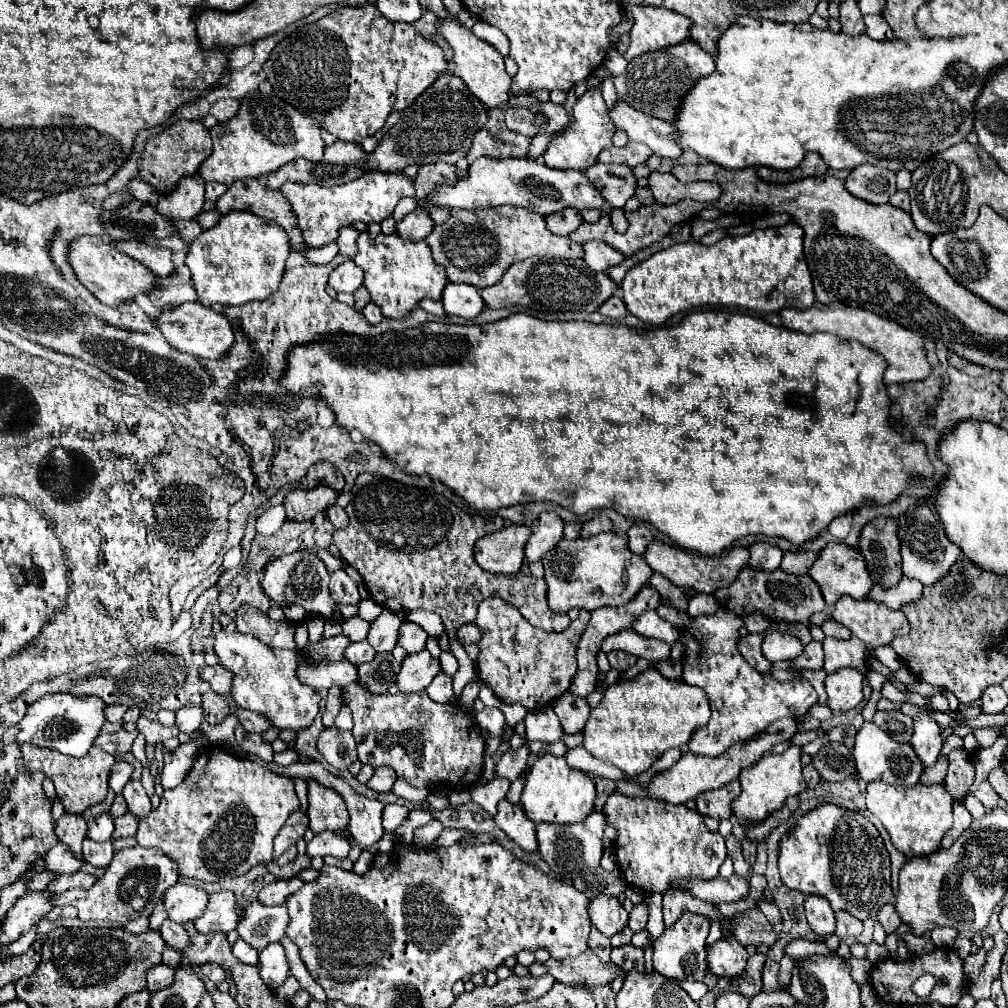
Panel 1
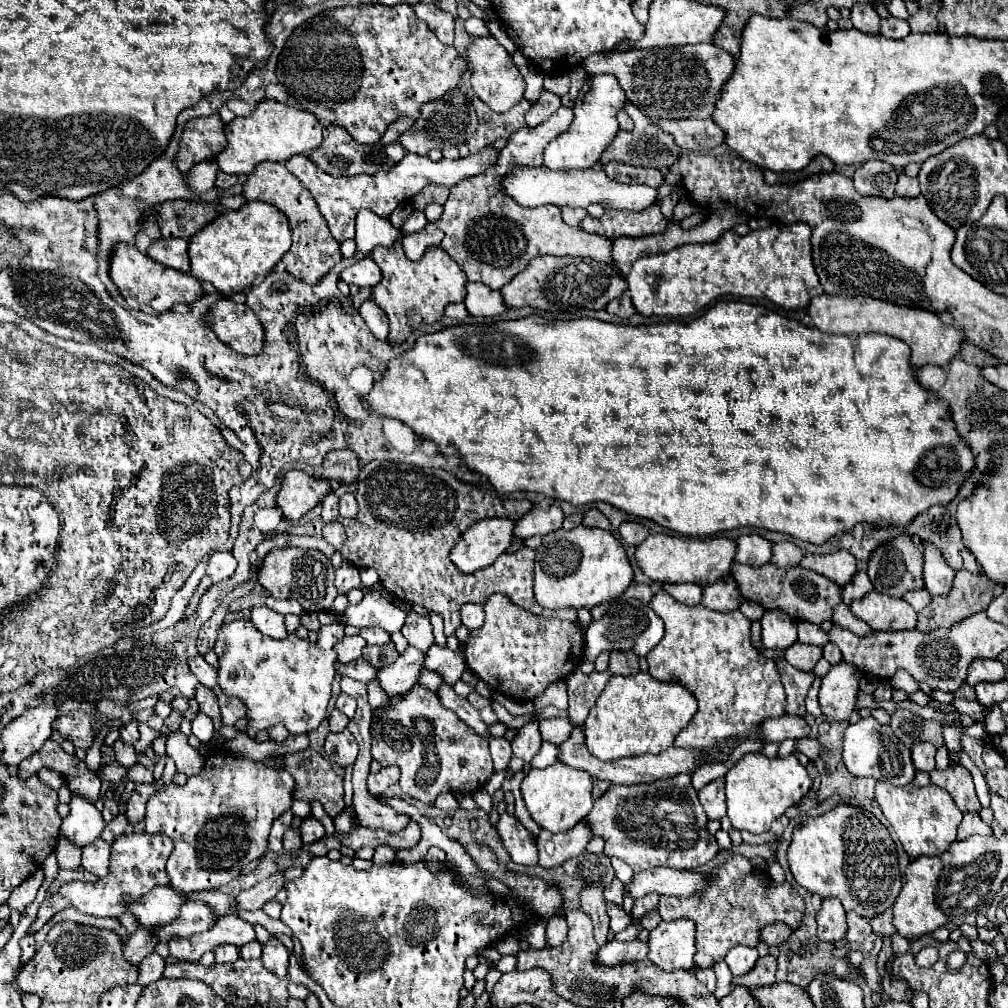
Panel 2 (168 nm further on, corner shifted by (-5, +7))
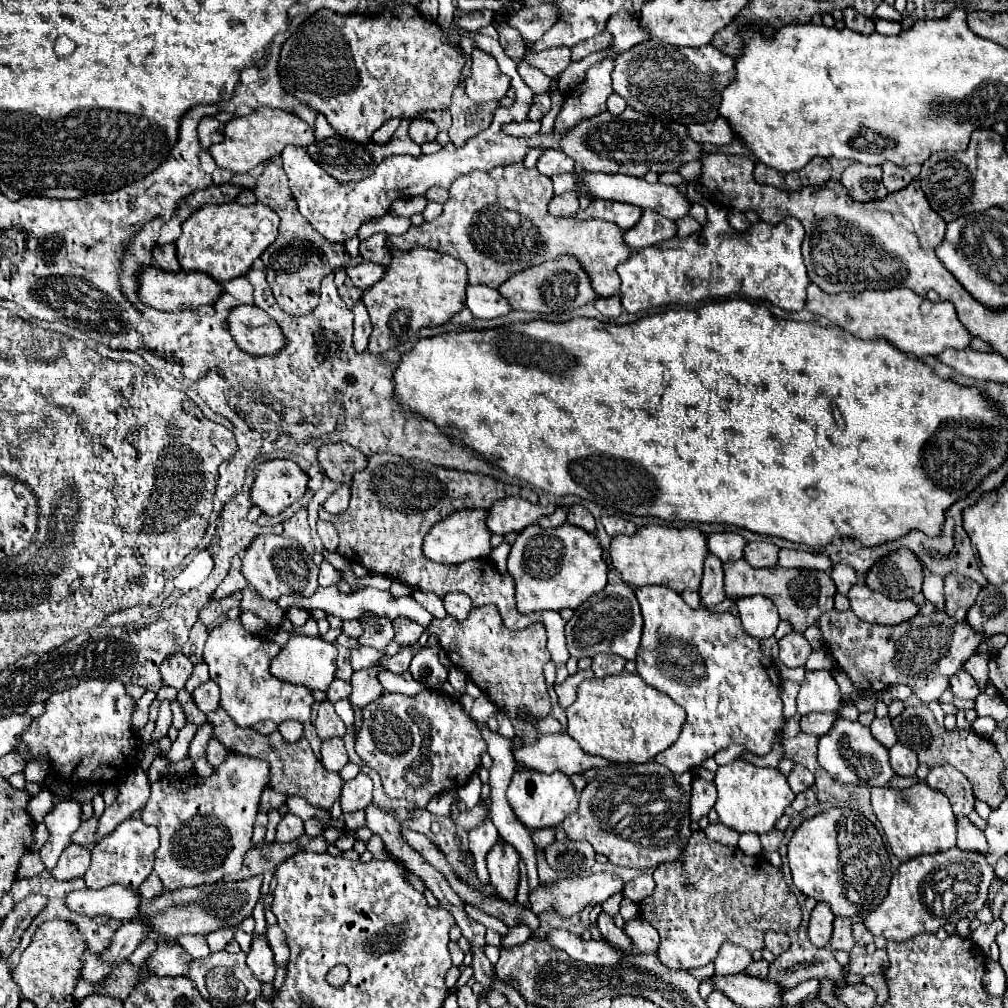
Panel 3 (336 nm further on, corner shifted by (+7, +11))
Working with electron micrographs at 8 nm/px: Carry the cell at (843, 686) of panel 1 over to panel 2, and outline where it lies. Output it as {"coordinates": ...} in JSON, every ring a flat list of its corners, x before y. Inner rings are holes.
{"coordinates":[[841,661,829,669,823,677,819,691,819,703,829,719,849,719,855,711,855,701,859,693,859,671,855,665]]}

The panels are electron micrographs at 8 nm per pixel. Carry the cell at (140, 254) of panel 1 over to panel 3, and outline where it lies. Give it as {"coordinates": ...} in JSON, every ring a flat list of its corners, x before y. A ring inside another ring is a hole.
{"coordinates":[[173,243,157,245,153,249,153,265,163,269,163,271,179,271,181,265,179,265,177,255,175,255,175,245]]}

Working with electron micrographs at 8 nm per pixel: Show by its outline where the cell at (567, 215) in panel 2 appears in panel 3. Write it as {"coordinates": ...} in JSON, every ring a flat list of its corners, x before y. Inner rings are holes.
{"coordinates":[[567,191,563,195,555,195,549,203,549,213,555,217,571,217,579,209,579,195,575,191]]}

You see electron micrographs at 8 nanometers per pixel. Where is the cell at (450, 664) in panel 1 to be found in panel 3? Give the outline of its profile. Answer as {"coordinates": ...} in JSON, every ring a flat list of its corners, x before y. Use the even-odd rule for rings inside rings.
{"coordinates":[[335,585,325,588,319,587,311,597,305,598,299,595,282,596,277,600,277,604,283,610,286,610,289,606,306,609,322,609,323,611,327,611,329,615,341,617,343,621,345,619,359,619,365,613,375,613,379,617,389,617,389,619,409,617,409,619,421,623,423,627,427,627,431,623,431,619,433,619,433,615,427,609,423,609,411,595,407,595,407,597,393,597,389,591,379,591,379,589,371,589,371,587,367,587,363,591,357,591,357,593,349,593,349,595,341,593]]}

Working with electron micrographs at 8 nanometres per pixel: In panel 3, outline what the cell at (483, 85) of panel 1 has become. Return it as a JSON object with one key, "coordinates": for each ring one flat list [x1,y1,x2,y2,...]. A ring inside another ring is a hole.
{"coordinates":[[479,49,473,51,471,59,471,77,465,81,465,93,469,95,469,99,477,103,503,99,507,89,511,87,511,79,499,71,497,61]]}

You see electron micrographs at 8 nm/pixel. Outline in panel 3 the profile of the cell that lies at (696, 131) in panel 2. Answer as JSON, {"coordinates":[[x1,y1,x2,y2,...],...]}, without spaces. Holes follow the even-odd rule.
{"coordinates":[[717,117,711,123,701,125,689,125,689,133,699,143,713,143,713,145,729,145,737,139,735,131,731,129,729,121,725,117]]}

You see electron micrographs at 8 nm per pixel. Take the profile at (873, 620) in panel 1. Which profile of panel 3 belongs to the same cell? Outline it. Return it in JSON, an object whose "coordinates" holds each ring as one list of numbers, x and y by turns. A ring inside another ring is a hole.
{"coordinates":[[855,583,851,591,847,593,851,601,851,609,855,615,859,615,863,621,879,623,879,625,899,625,903,621,909,621,919,613,919,605,913,601,895,601,889,599,883,593,871,591,863,583]]}

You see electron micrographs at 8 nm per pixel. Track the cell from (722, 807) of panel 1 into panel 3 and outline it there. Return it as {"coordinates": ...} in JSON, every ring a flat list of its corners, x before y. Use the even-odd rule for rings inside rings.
{"coordinates":[[697,777,697,779,693,781,691,803,689,803,691,821,699,821,701,817,705,817,705,815,713,809,715,801,717,801,717,789,715,789,715,783]]}

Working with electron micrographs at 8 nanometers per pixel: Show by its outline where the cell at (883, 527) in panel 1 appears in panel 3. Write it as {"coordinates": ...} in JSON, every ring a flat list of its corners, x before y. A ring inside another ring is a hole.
{"coordinates":[[899,549,899,553,877,561,867,573,867,587,891,599,911,599,921,593,921,585,923,565,909,549]]}

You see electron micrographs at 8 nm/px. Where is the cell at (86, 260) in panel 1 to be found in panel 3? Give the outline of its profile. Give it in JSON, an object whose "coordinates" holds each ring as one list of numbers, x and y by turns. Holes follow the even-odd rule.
{"coordinates":[[143,269,143,285,139,285,139,297,143,303,161,311,183,311,197,309,201,305,213,305,223,293,219,281,201,271,177,271,167,273,161,269]]}

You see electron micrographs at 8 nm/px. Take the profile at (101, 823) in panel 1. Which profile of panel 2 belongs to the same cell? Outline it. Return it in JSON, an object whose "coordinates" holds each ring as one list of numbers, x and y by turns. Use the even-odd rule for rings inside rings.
{"coordinates":[[73,797,69,807,71,807,71,811,63,819,61,831,69,839,73,839,79,847,85,847,101,835,101,831,105,829,107,823,95,805,91,805,89,801,83,801,81,797]]}

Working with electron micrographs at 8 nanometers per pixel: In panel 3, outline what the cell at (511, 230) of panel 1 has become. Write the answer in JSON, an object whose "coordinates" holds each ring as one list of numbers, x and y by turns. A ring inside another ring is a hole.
{"coordinates":[[523,163,509,167,495,167,491,171,471,171,459,177,449,189,449,201,435,221,427,221,399,237,375,233,361,241,361,257,371,263,389,265,389,243,401,251,413,247,429,247,451,255,469,267,471,285,487,285,497,289,511,275,533,265,553,261,559,255,575,255,589,275,591,285,599,297,619,295,619,275,615,267,623,263,633,251,623,241,623,229,599,219,563,219,553,217,547,205,553,197,553,183,537,169,525,169]]}

